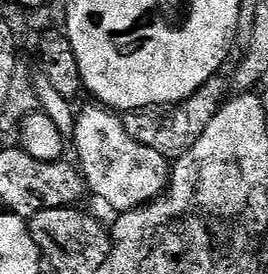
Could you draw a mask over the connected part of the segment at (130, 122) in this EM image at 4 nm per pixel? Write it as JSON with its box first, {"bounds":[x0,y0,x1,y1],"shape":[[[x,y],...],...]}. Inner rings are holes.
{"bounds":[123,73,230,157],"shape":[[[220,73],[213,75],[210,81],[206,81],[206,85],[202,85],[189,99],[184,99],[178,105],[171,103],[165,107],[143,107],[137,111],[123,112],[126,133],[130,133],[138,145],[146,145],[146,149],[158,149],[158,153],[169,157],[184,155],[194,145],[194,141],[206,133],[206,125],[214,121],[218,109],[229,98],[230,83],[222,76]]]}

